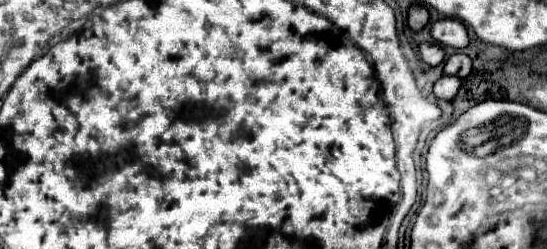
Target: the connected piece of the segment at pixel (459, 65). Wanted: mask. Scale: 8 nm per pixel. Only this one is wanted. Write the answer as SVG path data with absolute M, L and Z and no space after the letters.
M455 53L445 61L445 75L455 75L465 79L471 73L471 57L465 53Z

